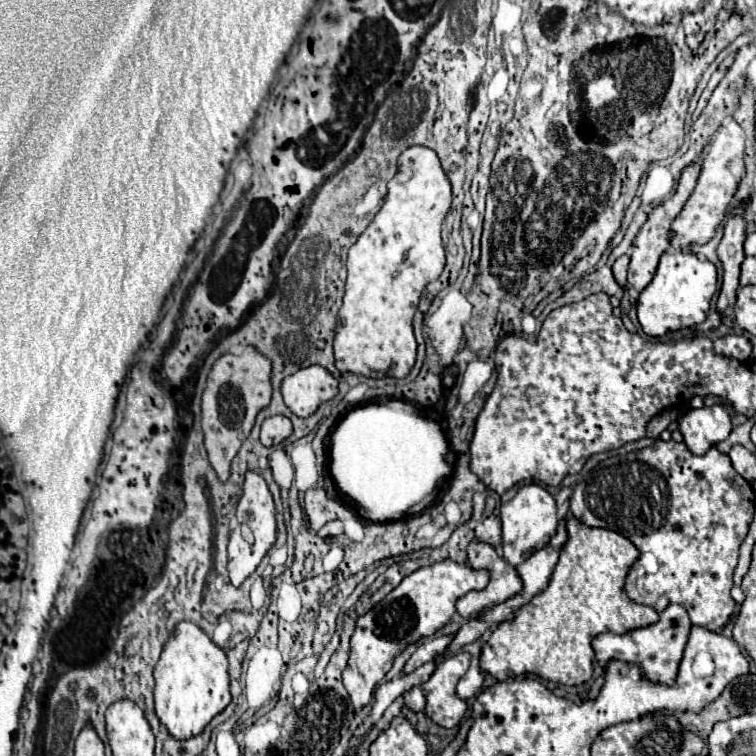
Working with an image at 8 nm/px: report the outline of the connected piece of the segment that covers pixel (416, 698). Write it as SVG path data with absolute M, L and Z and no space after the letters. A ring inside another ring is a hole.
M414 687L414 689L406 691L402 697L404 697L404 703L406 703L408 709L412 709L412 711L416 711L416 713L418 713L418 711L424 711L426 699L424 699L424 693L422 693L420 687Z

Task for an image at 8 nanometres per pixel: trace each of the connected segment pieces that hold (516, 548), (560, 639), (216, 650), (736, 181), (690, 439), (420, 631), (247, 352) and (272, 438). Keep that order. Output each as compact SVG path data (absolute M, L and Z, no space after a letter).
M538 483L524 485L516 493L514 499L502 503L500 517L502 517L502 551L504 551L504 559L510 565L522 563L534 551L538 551L544 545L548 545L550 537L554 535L554 531L558 527L556 499L544 487L540 487Z
M576 517L568 519L568 543L564 545L558 567L552 573L548 589L536 595L526 607L522 607L516 615L516 621L500 623L488 637L480 655L480 669L494 675L498 681L506 681L516 675L532 673L540 679L564 683L564 685L582 685L592 679L592 657L594 651L590 647L592 637L598 633L628 633L630 629L640 629L646 625L654 625L658 621L658 613L652 607L638 605L628 599L624 591L624 579L638 559L638 549L620 533L610 529L596 529L582 525Z
M180 621L154 667L156 715L176 739L202 733L204 725L230 703L228 657L196 623Z
M730 121L730 123L724 123L714 133L712 141L708 143L708 147L702 155L702 173L698 177L698 185L670 227L670 231L672 231L670 243L678 249L708 243L716 235L716 229L720 227L720 223L726 219L732 197L734 197L744 173L746 173L744 131L736 121Z
M712 405L712 407L686 411L678 419L678 429L684 437L686 447L692 453L702 455L712 445L724 441L730 435L732 423L728 413L720 405Z
M452 559L420 567L402 583L392 589L374 609L358 617L354 635L350 639L350 659L344 669L344 687L352 697L354 709L366 707L372 699L376 683L390 671L396 655L400 655L410 643L418 643L422 637L434 635L456 613L454 603L472 589L484 589L488 583L488 571L474 571L468 565L460 565Z
M246 345L242 353L226 353L222 355L210 369L206 389L202 395L202 429L204 429L204 445L208 451L208 459L216 469L220 481L226 481L230 475L230 463L238 453L244 439L250 435L254 427L254 419L260 409L270 403L272 383L270 383L272 365L268 357L262 357L258 349Z
M274 415L274 417L264 419L262 429L260 429L260 441L266 447L280 445L290 435L292 435L292 421L284 415Z

